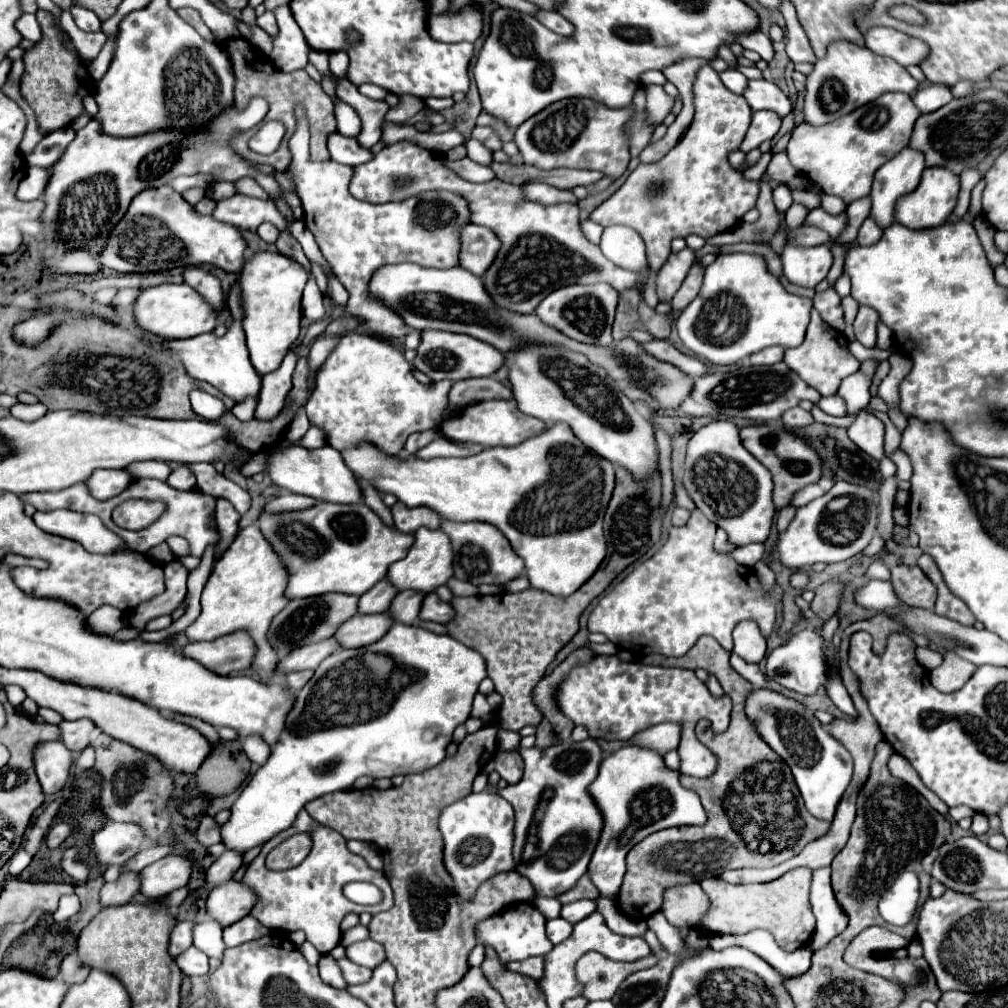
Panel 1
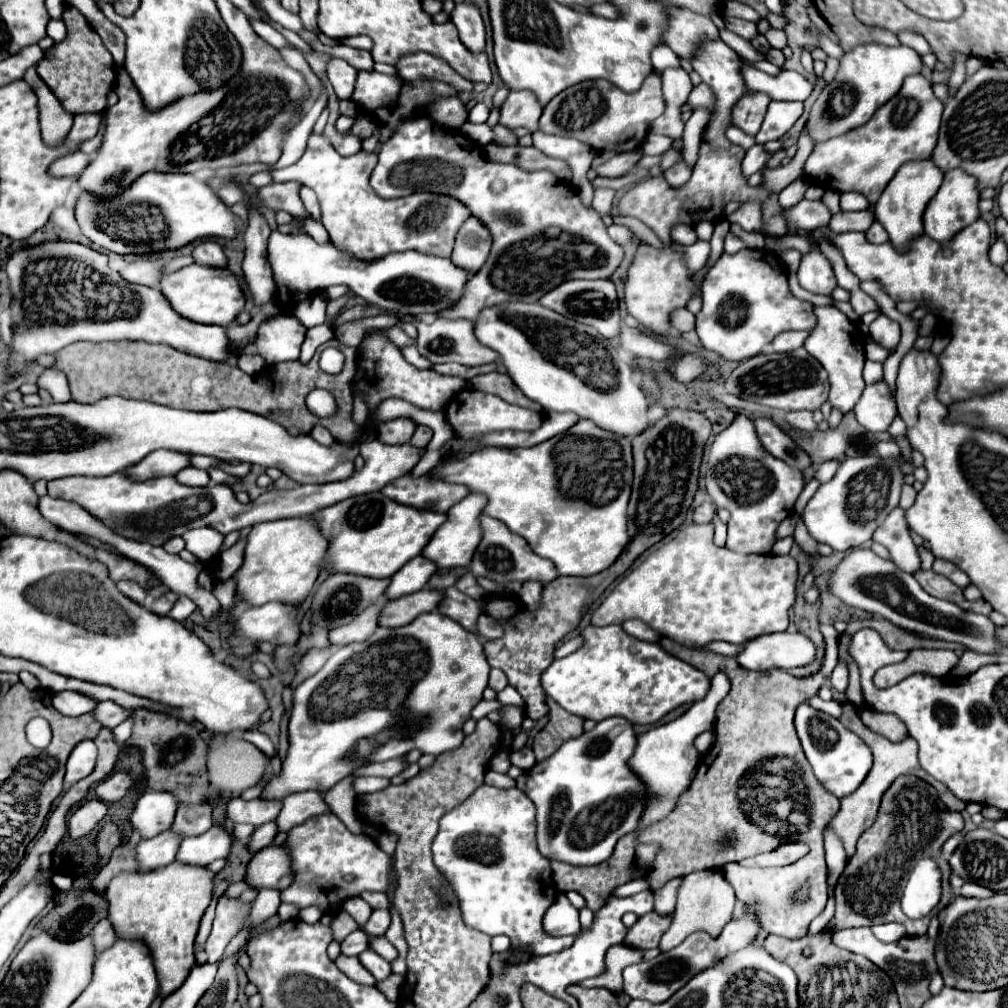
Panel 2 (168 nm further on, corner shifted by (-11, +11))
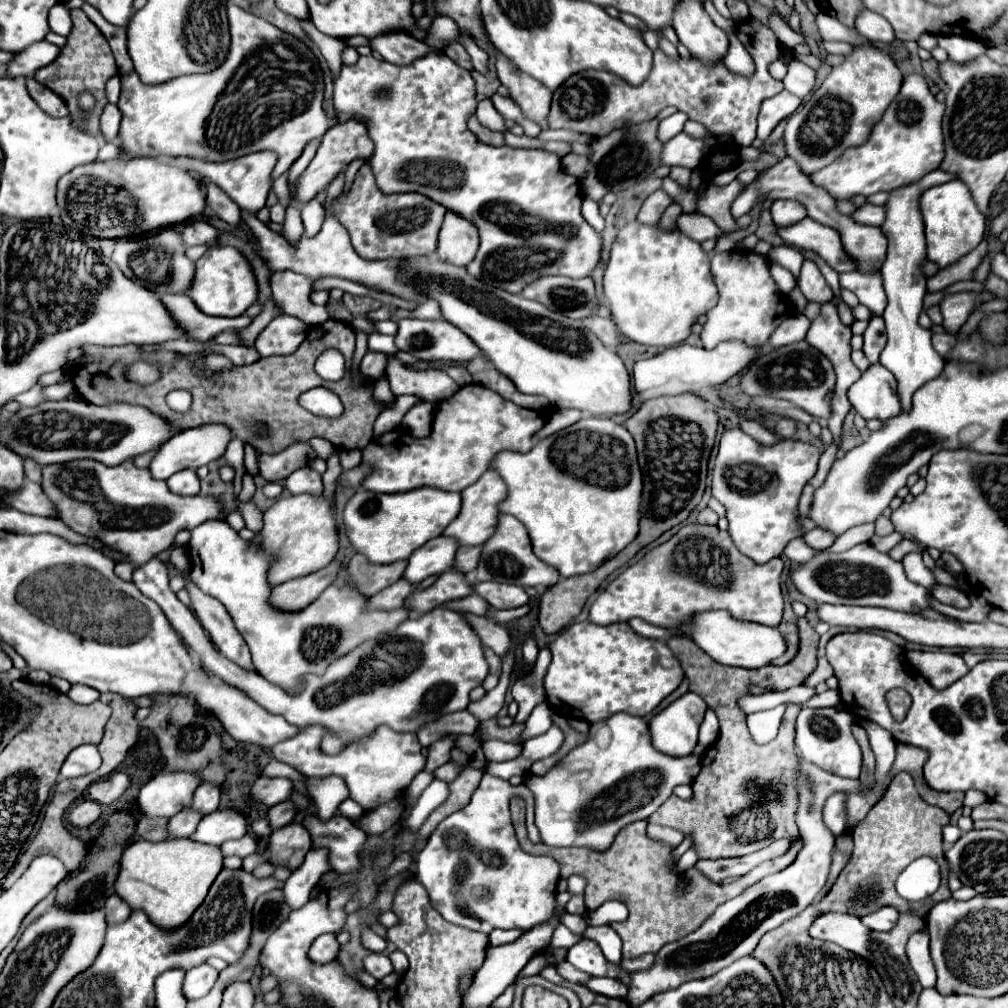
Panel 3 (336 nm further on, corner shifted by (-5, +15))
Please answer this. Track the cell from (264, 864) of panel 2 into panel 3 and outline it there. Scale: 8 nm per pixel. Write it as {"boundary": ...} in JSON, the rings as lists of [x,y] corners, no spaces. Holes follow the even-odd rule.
{"boundary":[[[301,822],[277,828],[269,838],[269,860],[275,866],[299,868],[305,854],[311,850],[311,834]]]}

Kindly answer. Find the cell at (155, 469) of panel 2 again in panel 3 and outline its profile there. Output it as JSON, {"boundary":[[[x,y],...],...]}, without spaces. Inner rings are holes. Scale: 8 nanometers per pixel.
{"boundary":[[[205,424],[205,426],[199,426],[199,428],[185,430],[185,432],[177,434],[177,436],[173,436],[171,440],[167,440],[159,448],[159,452],[153,458],[149,470],[153,472],[153,478],[157,478],[157,480],[167,480],[175,472],[187,470],[187,468],[197,470],[199,466],[205,466],[205,464],[209,464],[213,460],[219,460],[225,454],[227,444],[229,444],[231,438],[233,438],[233,434],[225,424]]]}

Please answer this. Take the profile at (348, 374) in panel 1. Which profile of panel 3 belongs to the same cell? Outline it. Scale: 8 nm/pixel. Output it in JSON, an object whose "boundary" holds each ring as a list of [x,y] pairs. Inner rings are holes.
{"boundary":[[[389,358],[385,374],[393,394],[417,394],[427,402],[447,400],[459,390],[459,386],[445,374],[445,370],[413,372],[409,366],[395,358]]]}

